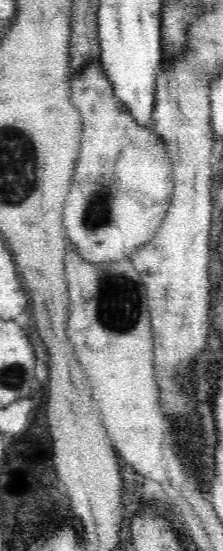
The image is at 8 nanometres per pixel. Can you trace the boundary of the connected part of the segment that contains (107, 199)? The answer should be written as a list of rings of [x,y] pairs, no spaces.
[[[99,60],[87,64],[79,75],[72,77],[71,84],[74,107],[82,118],[81,142],[63,226],[86,262],[119,262],[147,244],[163,222],[172,197],[171,159],[153,126],[139,126],[115,98]]]

